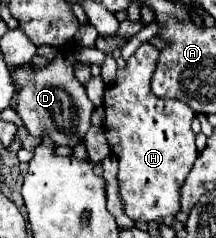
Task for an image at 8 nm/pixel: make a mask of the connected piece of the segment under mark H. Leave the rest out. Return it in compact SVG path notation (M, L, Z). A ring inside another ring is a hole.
M150 42L140 44L104 92L104 132L112 154L120 162L118 182L124 210L132 220L142 222L160 222L180 212L180 188L198 156L190 128L196 112L180 100L158 98L150 90L158 56L160 50Z

